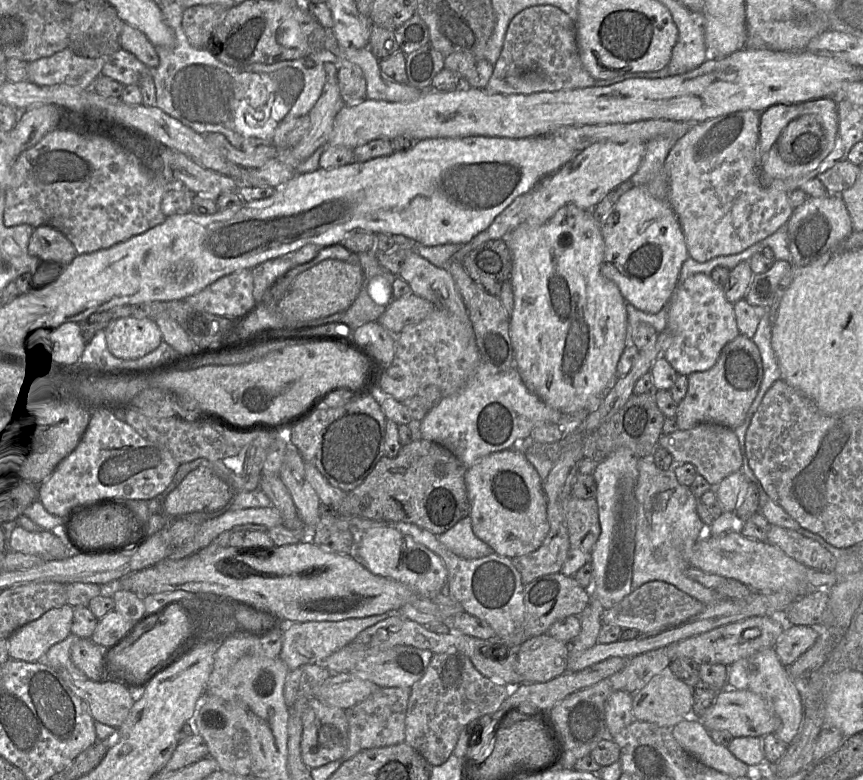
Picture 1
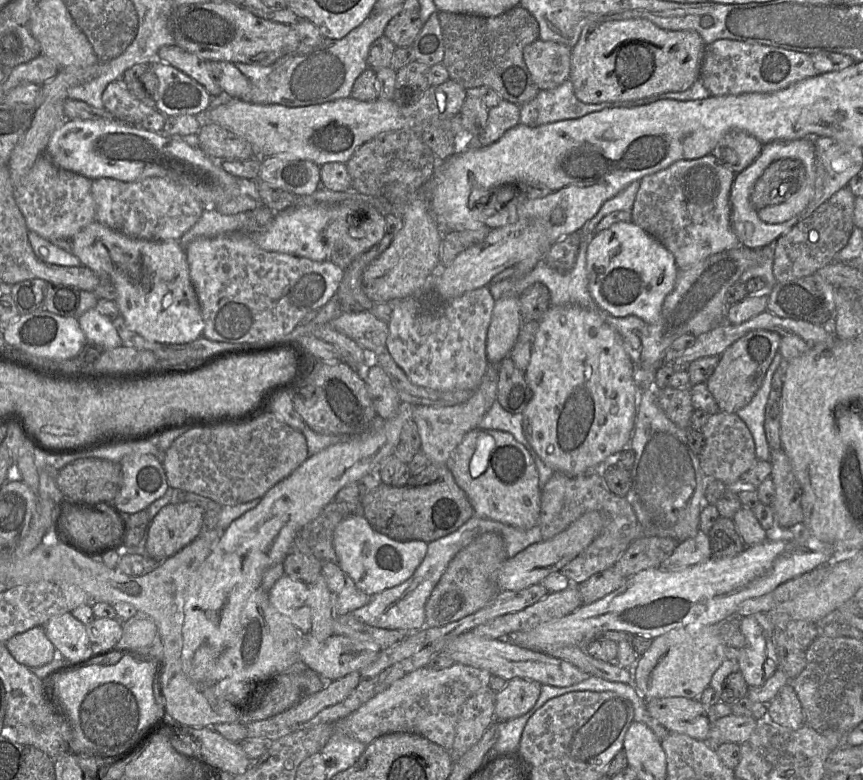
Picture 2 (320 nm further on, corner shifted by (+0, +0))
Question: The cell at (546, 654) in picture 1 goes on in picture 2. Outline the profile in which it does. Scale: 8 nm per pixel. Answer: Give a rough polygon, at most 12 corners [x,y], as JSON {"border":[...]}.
{"border":[[522,678],[495,693],[495,721],[527,713],[541,684]]}

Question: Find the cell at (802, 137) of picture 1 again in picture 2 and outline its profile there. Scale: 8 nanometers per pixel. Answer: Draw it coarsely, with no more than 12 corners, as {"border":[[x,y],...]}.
{"border":[[798,159],[771,163],[756,181],[758,211],[785,202],[800,188]]}

